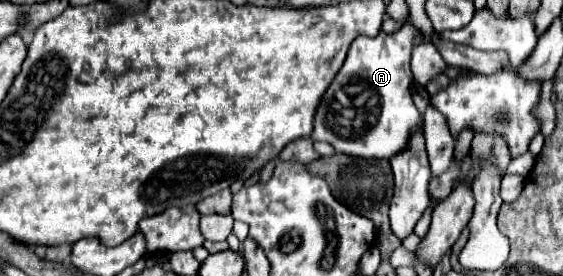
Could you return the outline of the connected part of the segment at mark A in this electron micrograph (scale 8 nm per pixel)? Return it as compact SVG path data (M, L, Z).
M411 23L391 35L381 31L377 37L357 37L343 67L321 97L311 139L327 141L339 153L365 159L389 159L405 149L405 141L421 123L421 113L411 99L413 73L409 67L409 47L417 39L421 33Z

